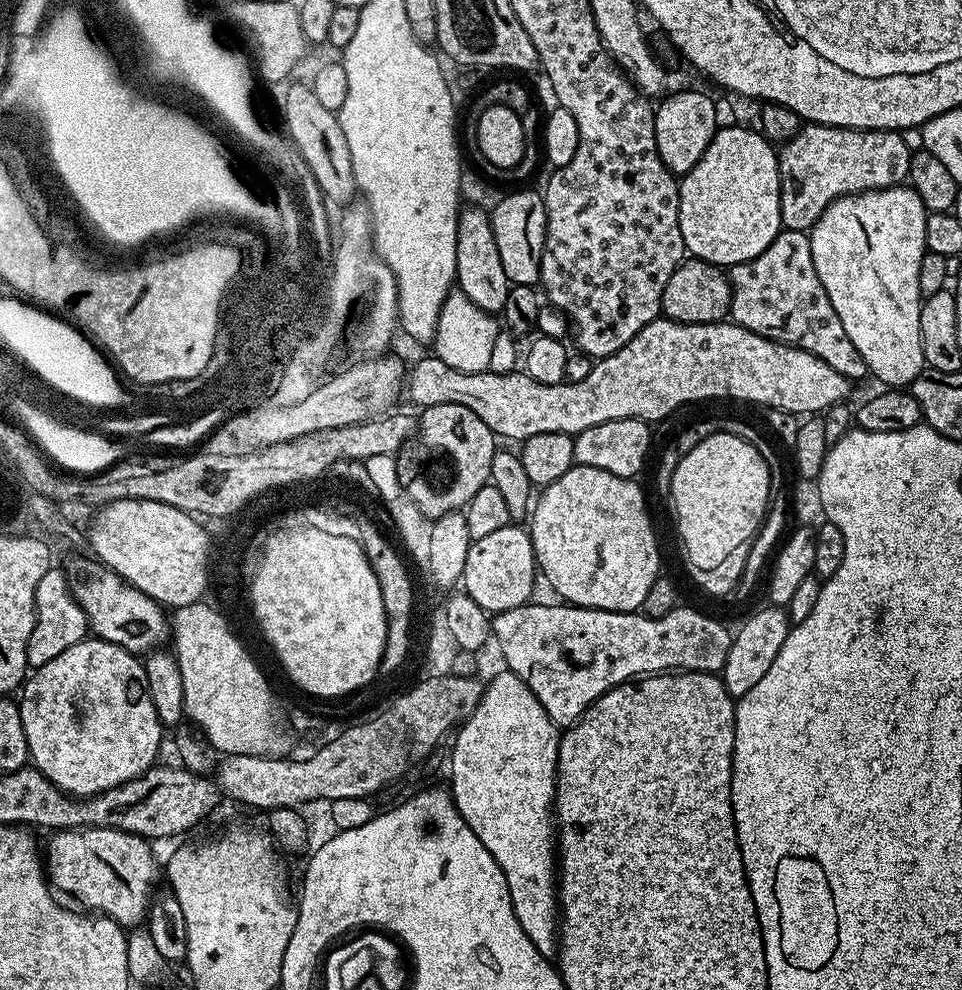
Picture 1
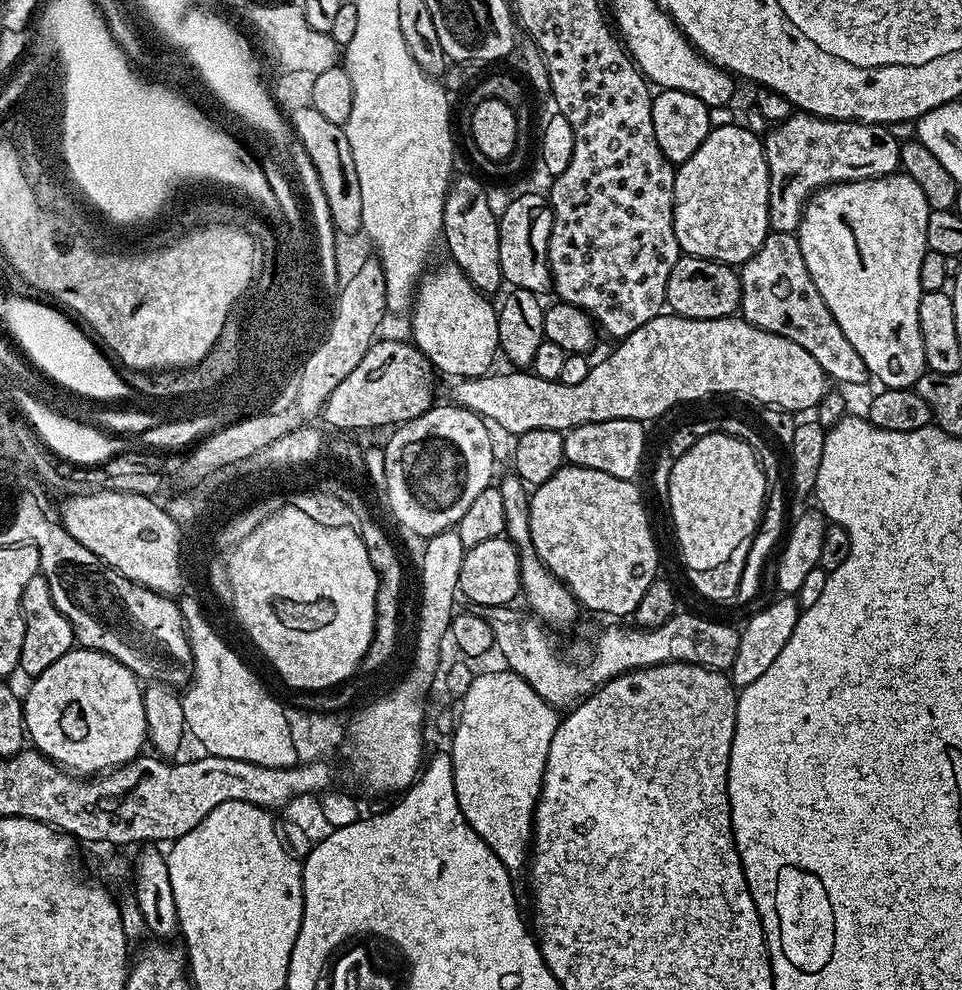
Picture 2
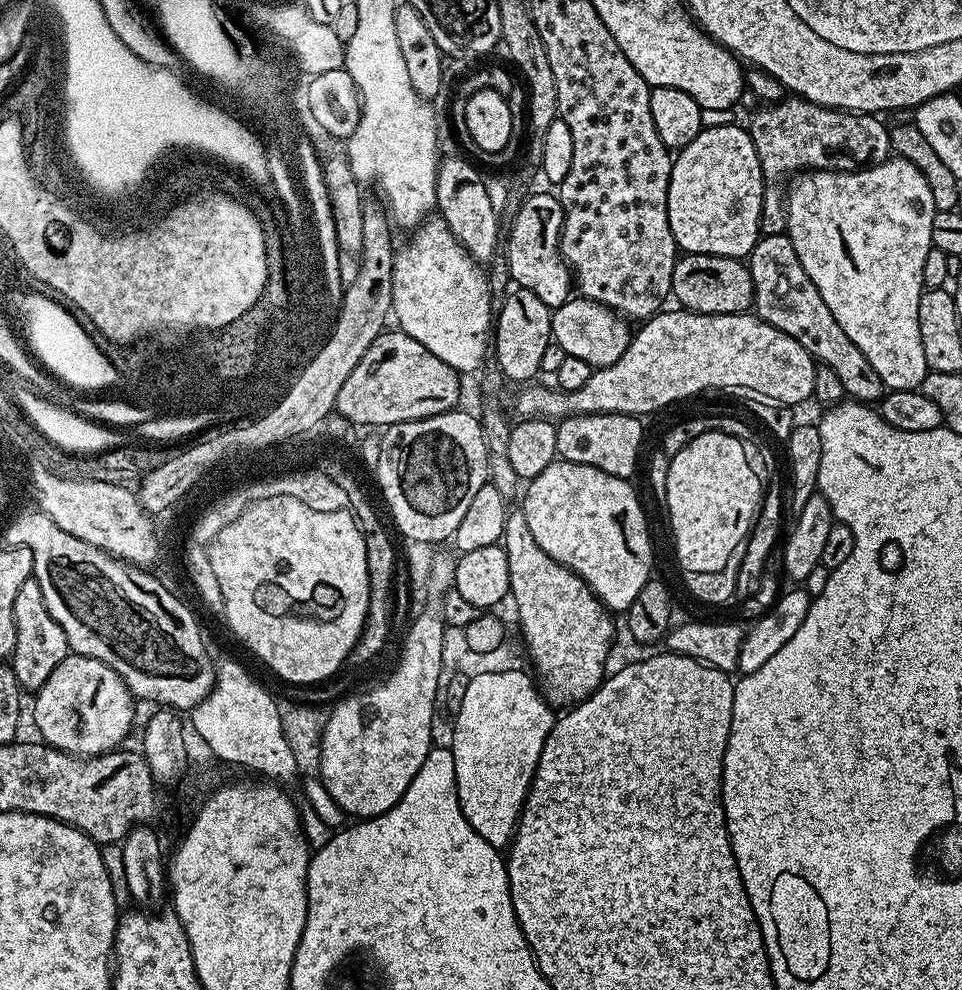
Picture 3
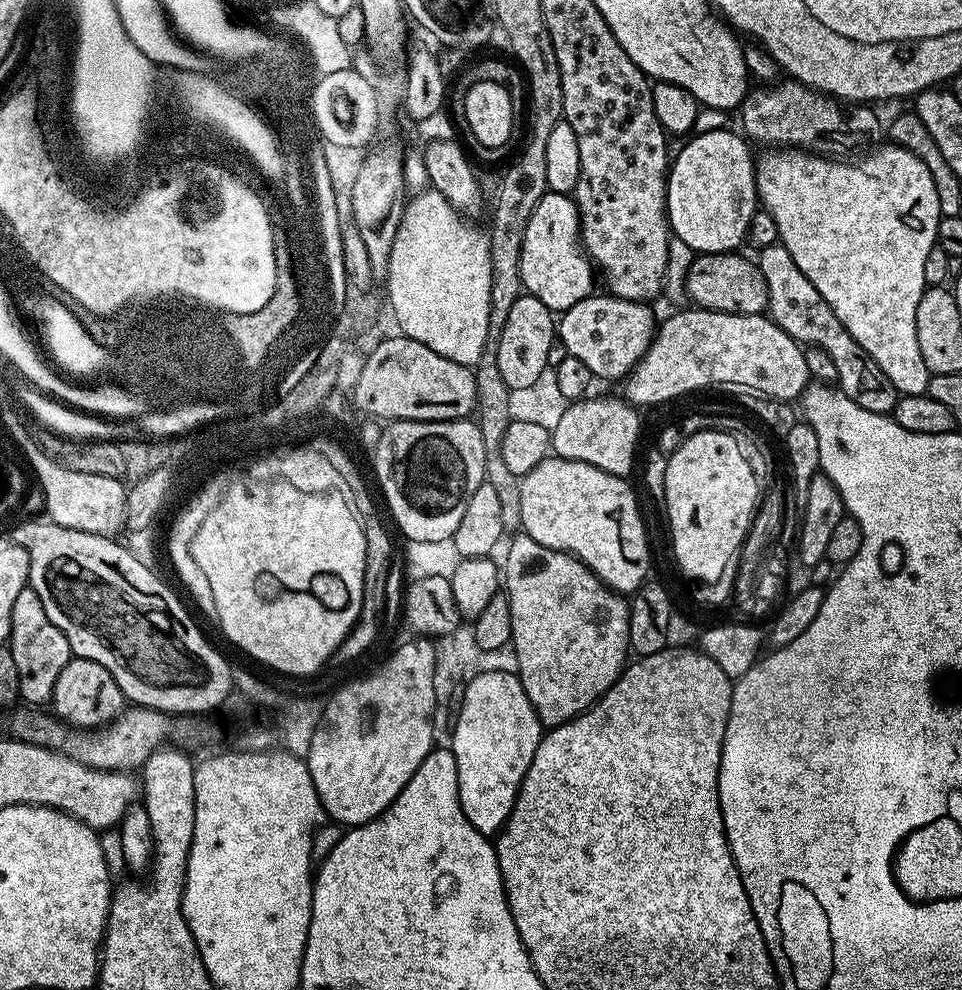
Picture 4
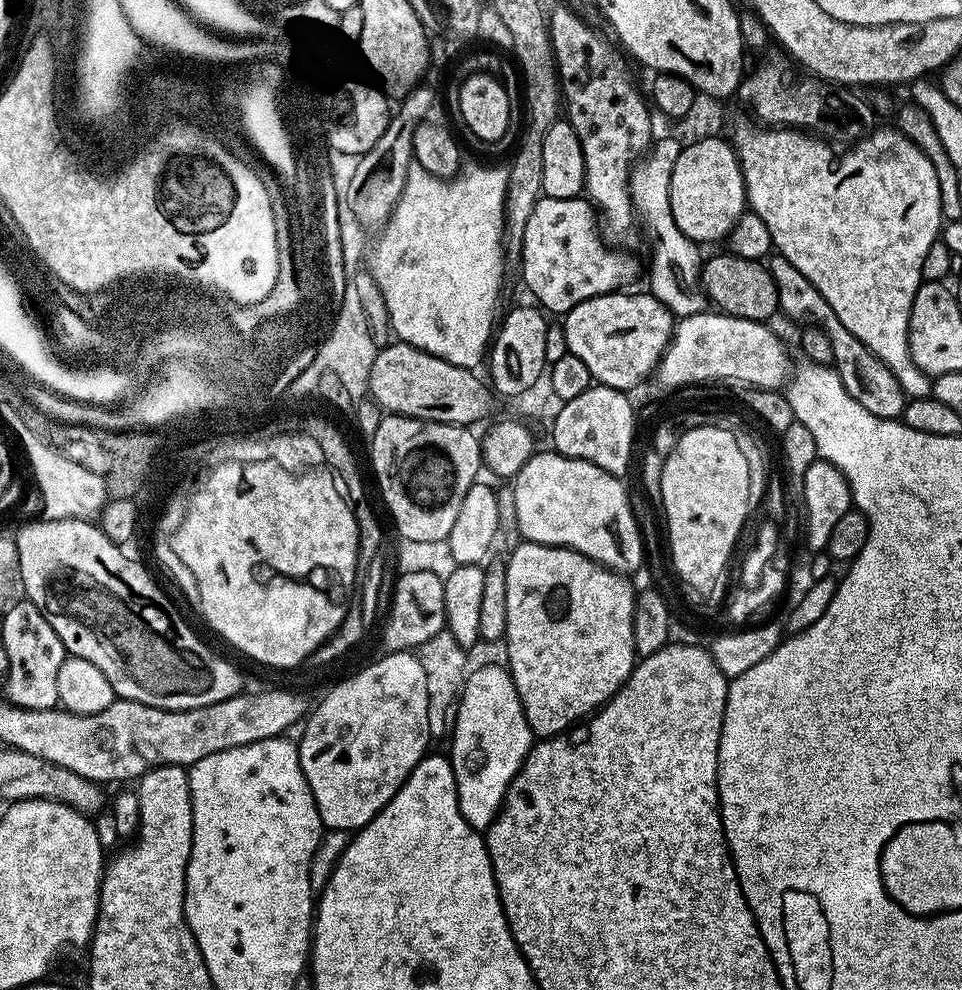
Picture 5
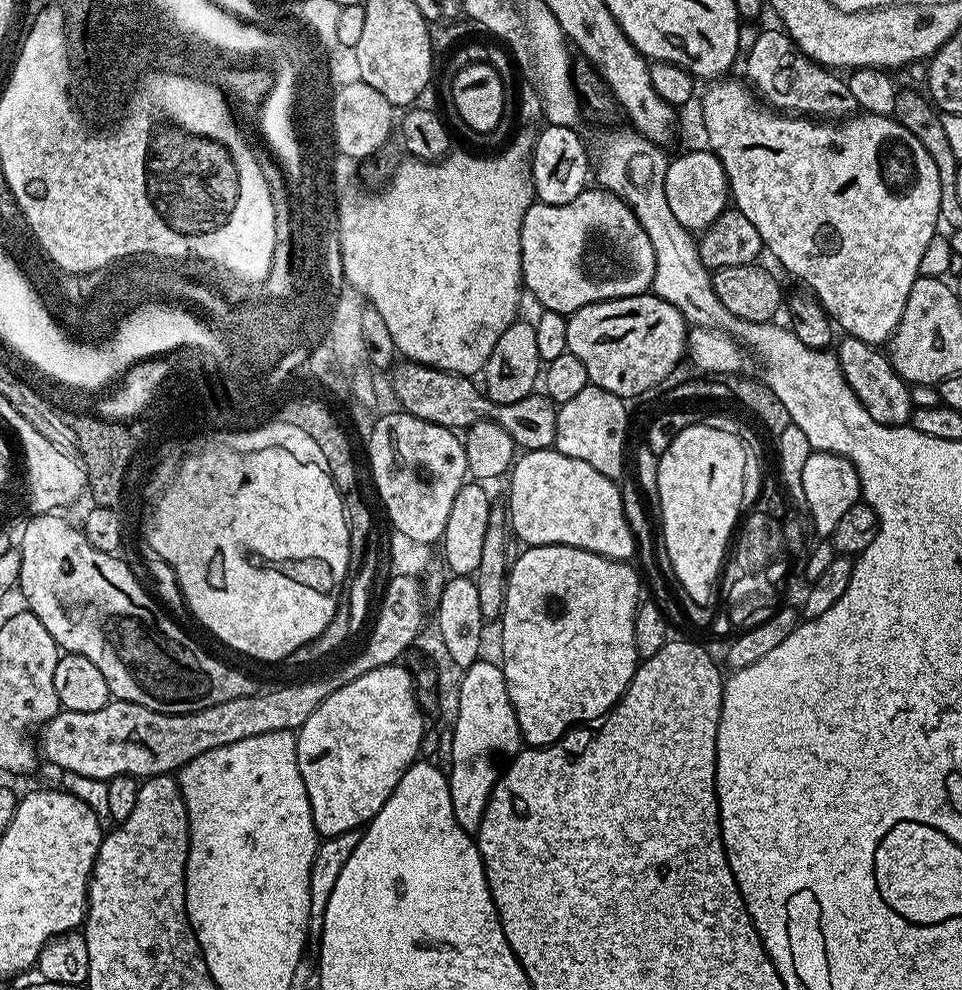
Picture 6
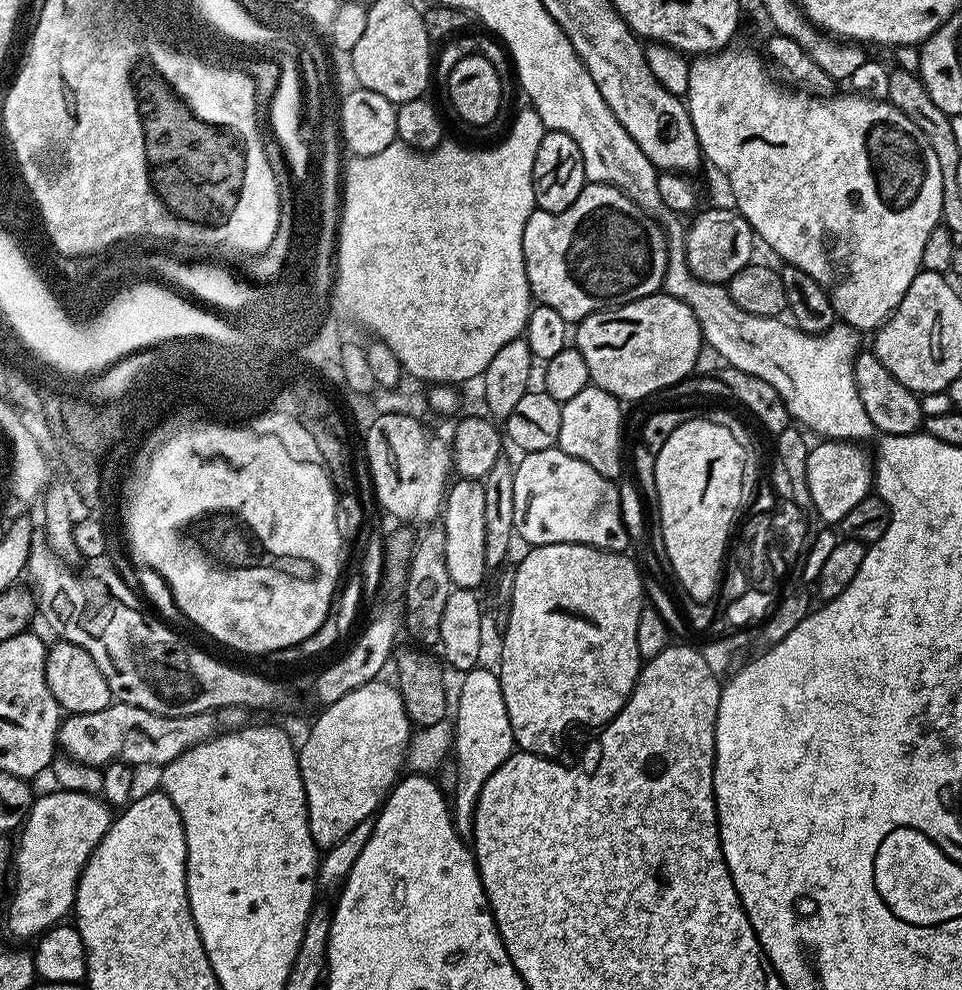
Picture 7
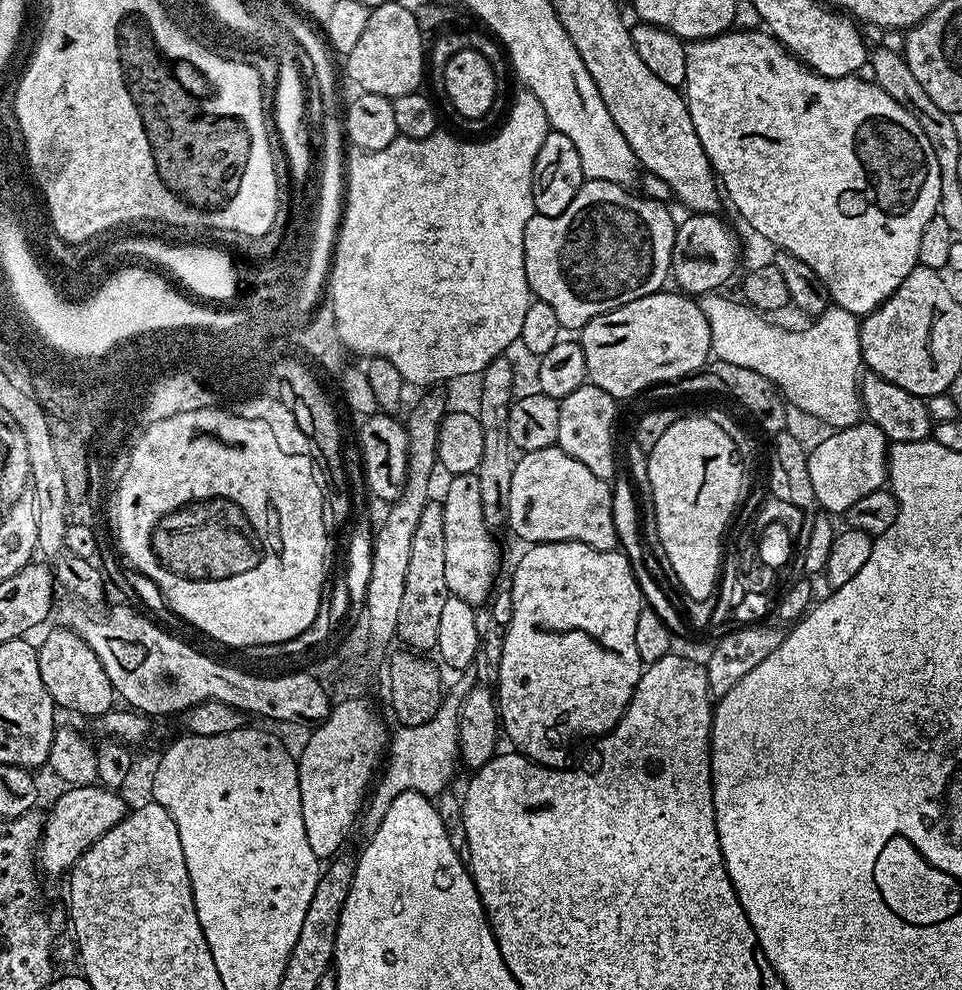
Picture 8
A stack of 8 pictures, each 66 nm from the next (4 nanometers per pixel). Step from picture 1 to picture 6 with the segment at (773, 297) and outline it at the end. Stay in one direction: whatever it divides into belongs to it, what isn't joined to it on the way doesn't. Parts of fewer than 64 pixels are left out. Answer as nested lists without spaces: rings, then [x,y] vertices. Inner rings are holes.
[[[845,335],[844,341],[840,344],[838,359],[840,369],[842,370],[850,390],[866,406],[866,414],[874,418],[874,422],[882,422],[886,426],[899,428],[907,425],[912,419],[914,405],[912,402],[912,388],[907,380],[904,380],[892,365],[891,360],[883,351],[878,350],[876,344],[867,344],[861,340],[855,340],[854,337]]]

